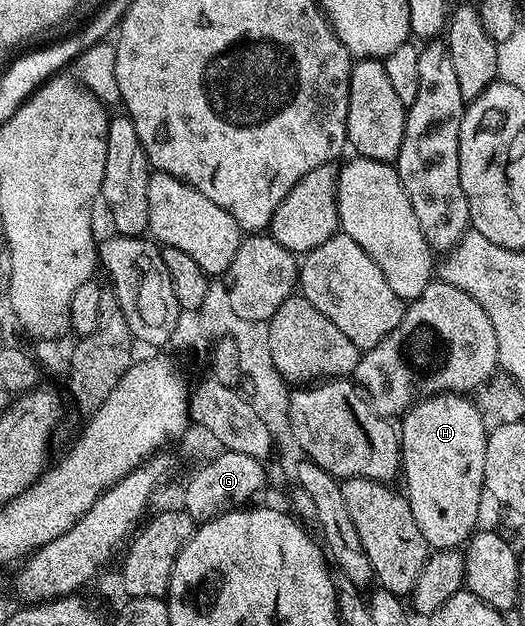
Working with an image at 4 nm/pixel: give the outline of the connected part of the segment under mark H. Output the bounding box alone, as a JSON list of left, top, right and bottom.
[400,392,487,551]

